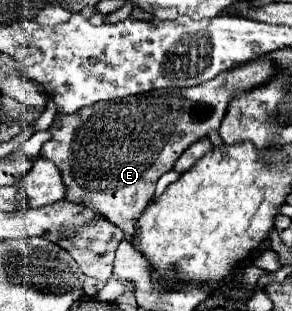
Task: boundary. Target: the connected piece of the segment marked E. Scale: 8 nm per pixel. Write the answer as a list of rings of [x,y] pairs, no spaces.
[[[256,58],[244,66],[222,72],[216,78],[208,80],[206,84],[198,84],[194,88],[164,88],[164,90],[154,90],[138,96],[128,96],[122,100],[98,102],[72,116],[62,116],[62,126],[50,128],[52,140],[42,146],[40,156],[48,158],[60,168],[68,190],[66,200],[98,210],[102,216],[106,216],[106,220],[110,220],[112,224],[116,224],[118,228],[122,228],[132,236],[134,222],[138,220],[146,204],[152,200],[158,178],[164,172],[172,170],[174,162],[190,144],[208,136],[210,130],[220,128],[226,108],[236,94],[270,82],[274,74],[276,74],[276,66],[270,58]]]

